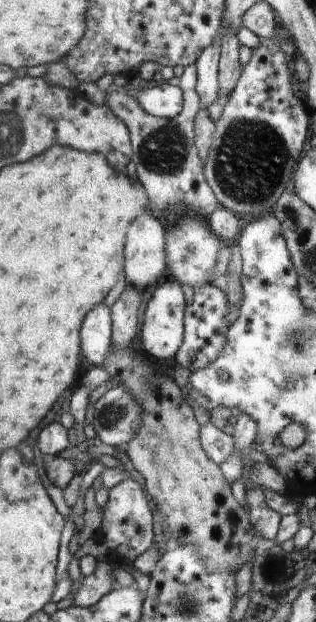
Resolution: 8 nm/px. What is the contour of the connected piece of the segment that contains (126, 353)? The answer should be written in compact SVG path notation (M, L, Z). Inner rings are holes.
M113 346L107 359L101 366L110 376L110 380L128 392L140 406L140 424L132 440L124 447L133 467L146 480L147 491L158 509L165 515L164 533L177 540L177 544L195 546L211 572L229 569L237 572L242 565L254 560L251 540L256 536L250 517L234 499L232 489L226 481L223 471L205 454L199 443L199 423L195 421L193 409L183 399L177 383L159 373L155 365L147 361L143 353L137 353L135 347Z

